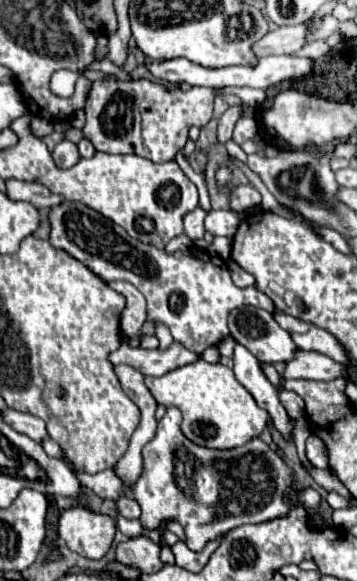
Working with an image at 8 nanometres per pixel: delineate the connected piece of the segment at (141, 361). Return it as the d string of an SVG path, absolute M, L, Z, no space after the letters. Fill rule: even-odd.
M122 342L120 348L108 356L108 360L114 366L128 364L138 372L142 372L144 376L162 376L174 368L180 368L198 360L198 356L190 354L190 350L186 350L184 346L178 346L176 342L168 350L144 350Z

